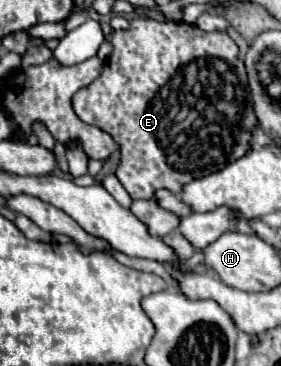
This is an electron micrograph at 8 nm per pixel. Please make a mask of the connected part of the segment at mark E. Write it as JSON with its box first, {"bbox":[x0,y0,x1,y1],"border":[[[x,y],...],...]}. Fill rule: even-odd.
{"bbox":[73,17,257,199],"border":[[[135,17],[135,19],[131,19],[127,31],[113,31],[111,43],[113,43],[113,53],[105,61],[101,77],[97,77],[91,85],[87,85],[87,87],[83,87],[75,93],[73,109],[75,109],[75,113],[81,121],[101,127],[103,131],[113,135],[113,139],[121,145],[121,163],[119,163],[119,169],[117,169],[117,179],[127,189],[131,199],[151,199],[153,193],[157,189],[163,189],[163,187],[173,191],[173,193],[179,193],[181,187],[185,183],[189,183],[191,179],[215,173],[215,171],[223,169],[229,159],[237,161],[239,157],[243,157],[249,151],[251,129],[257,127],[257,117],[253,113],[253,103],[251,103],[251,91],[249,91],[249,83],[247,83],[245,65],[239,59],[239,49],[235,45],[235,41],[227,33],[217,33],[217,31],[207,33],[207,31],[201,31],[197,25],[189,25],[189,23],[173,23],[173,21],[155,21],[155,19],[149,19],[149,17],[145,17],[145,19]]]}

